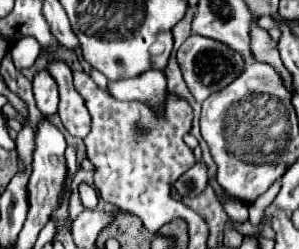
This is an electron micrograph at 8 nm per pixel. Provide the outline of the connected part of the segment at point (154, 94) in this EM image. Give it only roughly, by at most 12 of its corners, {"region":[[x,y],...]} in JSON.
{"region":[[150,70],[130,80],[108,82],[116,100],[140,100],[160,108],[166,78]]}

